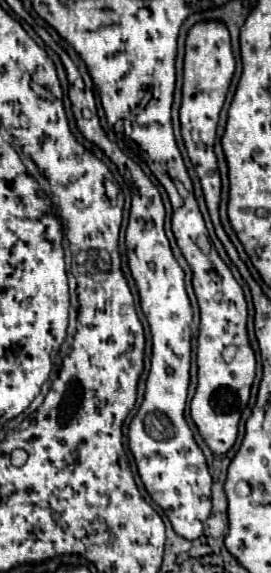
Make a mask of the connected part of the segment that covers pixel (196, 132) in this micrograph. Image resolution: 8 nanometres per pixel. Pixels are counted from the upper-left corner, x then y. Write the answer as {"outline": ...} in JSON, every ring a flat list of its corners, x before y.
{"outline":[[200,22,196,24,186,38,186,58,184,58,184,88,182,88,182,106,180,106,180,132,188,152,188,158,194,164,196,174,200,176,206,206,210,216,216,218,216,208,220,204,220,172,214,154,214,138,218,114,224,106,230,80,234,76,234,54,230,46,228,28,222,22]]}

